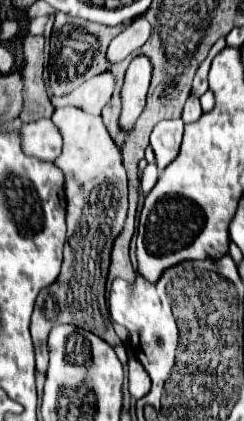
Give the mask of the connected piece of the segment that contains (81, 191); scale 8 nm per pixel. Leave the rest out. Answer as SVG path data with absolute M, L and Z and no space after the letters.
M58 108L52 114L52 122L62 134L64 146L62 154L54 160L54 164L64 174L64 188L66 188L66 222L68 222L68 234L66 234L66 246L64 246L64 262L62 272L50 286L40 292L40 302L44 298L44 306L40 306L32 314L30 322L30 334L36 350L36 368L46 374L48 368L48 350L46 340L48 332L56 324L72 324L82 330L94 332L102 340L106 340L120 362L126 366L126 348L122 340L116 336L106 298L104 298L104 286L108 278L108 266L110 266L110 250L114 244L114 238L120 234L128 210L128 180L126 170L122 168L120 160L120 148L110 140L102 118L90 116L82 112L80 108Z

